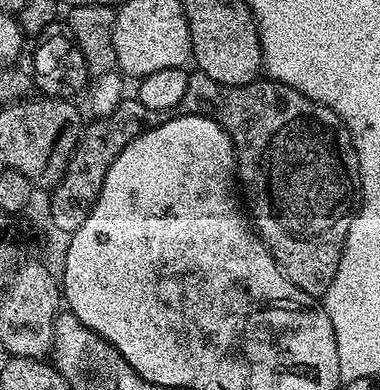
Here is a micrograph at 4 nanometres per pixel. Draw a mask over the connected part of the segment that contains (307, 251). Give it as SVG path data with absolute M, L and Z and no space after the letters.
M200 72L189 74L187 90L180 109L186 114L214 118L227 132L233 145L235 178L249 201L252 225L279 268L312 298L320 299L331 288L339 268L341 253L359 205L357 153L353 141L339 116L331 108L311 101L295 88L276 80L258 80L242 86L219 84Z

